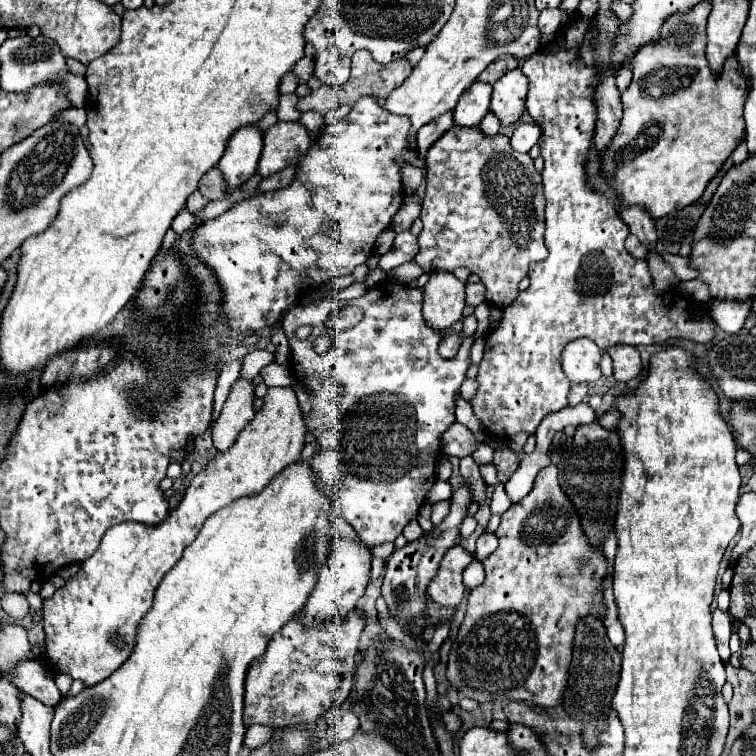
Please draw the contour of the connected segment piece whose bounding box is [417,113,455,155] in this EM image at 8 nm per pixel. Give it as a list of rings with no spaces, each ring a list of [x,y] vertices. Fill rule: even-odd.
[[[443,113],[443,117],[437,117],[435,121],[423,125],[417,133],[417,151],[421,155],[427,153],[427,149],[447,131],[451,129],[455,123],[453,123],[453,113]]]

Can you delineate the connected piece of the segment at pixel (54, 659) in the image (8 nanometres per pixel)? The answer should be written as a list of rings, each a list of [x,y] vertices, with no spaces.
[[[271,387],[263,401],[265,401],[263,409],[257,411],[255,419],[239,433],[235,445],[223,453],[217,453],[207,463],[207,467],[197,477],[193,477],[179,505],[173,511],[169,511],[169,515],[159,525],[143,525],[139,521],[127,521],[111,527],[103,535],[97,551],[87,561],[81,563],[79,573],[67,579],[67,583],[61,589],[57,589],[51,599],[43,603],[47,665],[51,669],[69,673],[73,679],[81,679],[87,687],[101,683],[111,673],[115,673],[123,665],[123,661],[131,657],[135,649],[139,625],[153,605],[153,597],[161,579],[175,567],[185,547],[195,541],[203,523],[229,503],[241,497],[259,495],[267,487],[267,483],[271,483],[271,479],[277,473],[281,473],[281,469],[299,461],[299,455],[305,447],[305,419],[299,409],[295,391],[291,387]]]

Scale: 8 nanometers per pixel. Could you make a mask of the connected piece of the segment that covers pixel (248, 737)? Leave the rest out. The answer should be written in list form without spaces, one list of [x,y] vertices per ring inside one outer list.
[[[253,725],[253,727],[247,729],[247,733],[245,733],[245,743],[243,743],[243,745],[255,749],[255,747],[263,745],[269,737],[271,737],[271,727],[265,727],[265,725]]]

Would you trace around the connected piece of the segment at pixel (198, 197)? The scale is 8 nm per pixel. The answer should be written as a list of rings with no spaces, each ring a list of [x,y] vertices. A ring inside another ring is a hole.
[[[195,191],[195,193],[187,199],[187,209],[189,209],[189,213],[193,213],[195,217],[197,217],[197,213],[203,211],[205,205],[207,205],[207,199],[205,199],[199,191]]]

